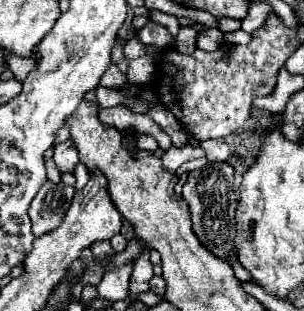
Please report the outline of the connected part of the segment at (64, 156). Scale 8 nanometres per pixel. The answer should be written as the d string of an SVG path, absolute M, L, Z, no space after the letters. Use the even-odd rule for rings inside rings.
M68 139L64 143L58 143L54 147L54 161L56 161L56 167L66 173L66 171L74 171L74 167L78 165L78 151L74 147L74 143Z

